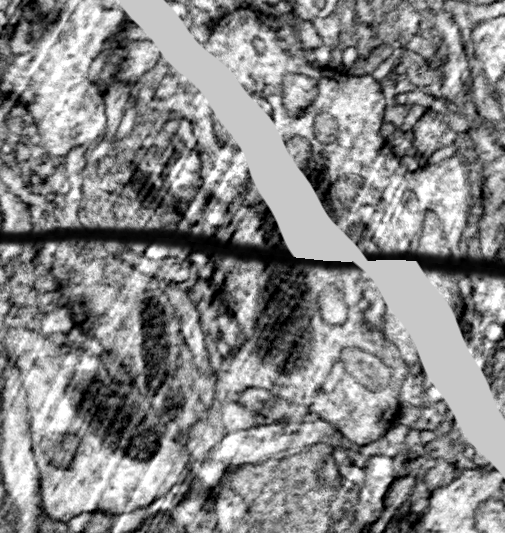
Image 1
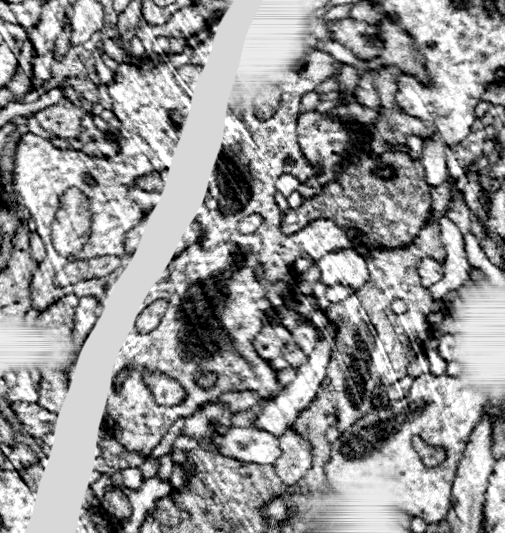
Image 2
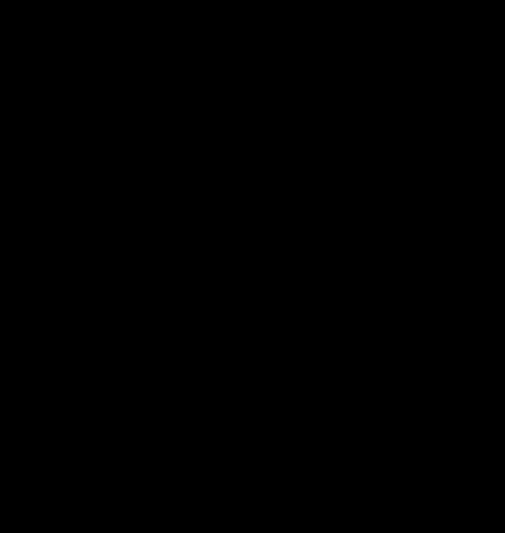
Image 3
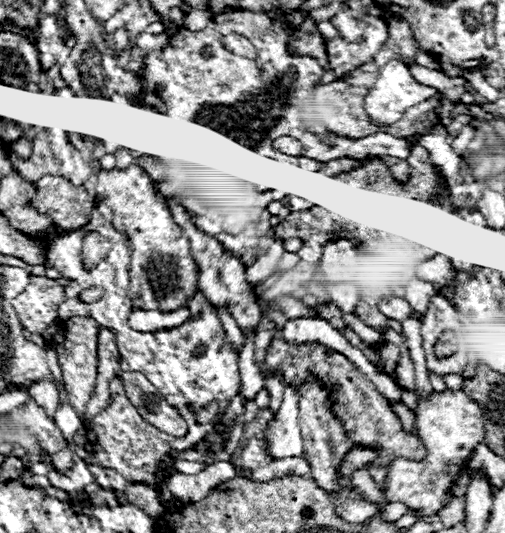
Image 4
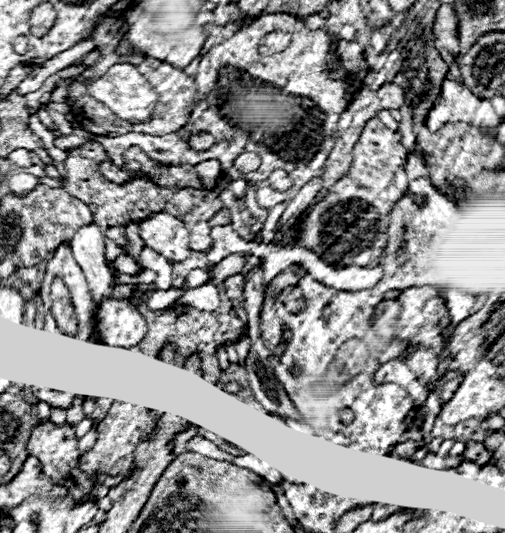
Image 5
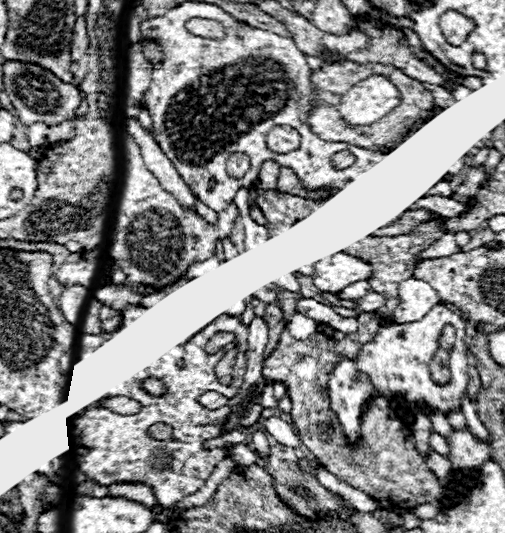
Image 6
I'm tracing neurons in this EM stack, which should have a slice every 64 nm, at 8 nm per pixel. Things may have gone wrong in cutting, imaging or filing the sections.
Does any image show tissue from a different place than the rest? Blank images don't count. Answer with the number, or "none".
none

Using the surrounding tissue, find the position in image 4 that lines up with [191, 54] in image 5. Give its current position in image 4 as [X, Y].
[329, 58]

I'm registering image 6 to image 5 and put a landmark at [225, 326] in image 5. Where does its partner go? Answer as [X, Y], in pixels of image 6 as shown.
[286, 358]

